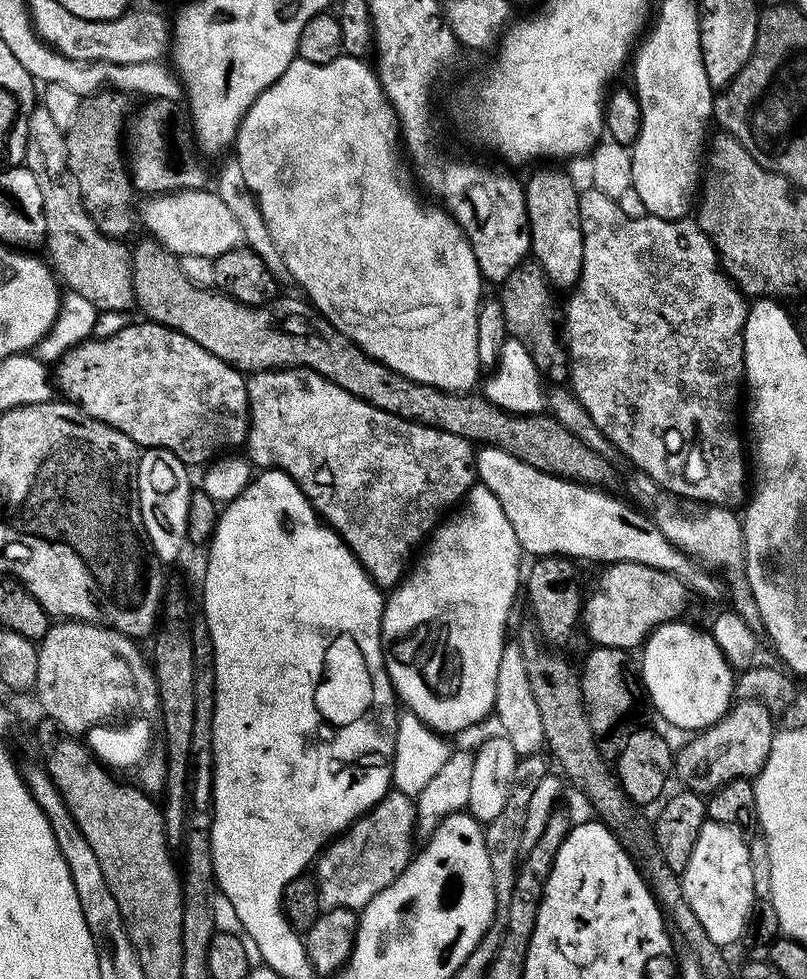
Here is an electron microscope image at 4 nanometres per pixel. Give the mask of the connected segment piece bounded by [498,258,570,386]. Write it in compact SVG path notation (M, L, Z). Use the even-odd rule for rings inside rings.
M528 258L523 264L514 266L504 283L499 285L498 292L509 337L526 346L526 354L530 354L545 381L553 380L553 385L563 385L570 376L570 361L565 333L562 331L562 308L560 304L556 305L557 293L540 265Z

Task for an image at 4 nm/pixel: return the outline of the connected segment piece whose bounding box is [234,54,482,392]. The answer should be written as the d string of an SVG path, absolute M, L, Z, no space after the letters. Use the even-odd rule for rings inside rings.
M347 54L325 64L306 62L299 58L293 60L292 65L282 74L282 78L278 78L274 86L266 89L242 118L240 128L236 131L234 157L242 166L246 185L260 204L270 236L276 243L279 259L282 264L284 260L285 268L300 283L299 291L307 297L312 307L330 320L335 328L345 332L363 352L390 366L390 370L414 382L429 384L447 392L468 392L475 389L472 387L475 386L476 379L478 384L482 376L478 362L478 316L482 303L482 277L476 265L474 250L470 250L466 234L450 213L445 212L443 207L436 205L435 208L432 204L423 204L412 193L412 188L408 185L408 172L400 161L402 133L396 112L390 106L375 71L363 63L365 61L361 57Z

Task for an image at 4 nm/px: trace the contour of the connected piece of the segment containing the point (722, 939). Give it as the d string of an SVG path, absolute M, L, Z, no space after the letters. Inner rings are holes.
M708 820L702 830L698 830L698 840L686 870L679 873L682 894L694 910L706 938L721 946L732 944L740 935L745 935L750 924L752 905L756 903L754 894L754 870L750 862L749 841L739 827Z

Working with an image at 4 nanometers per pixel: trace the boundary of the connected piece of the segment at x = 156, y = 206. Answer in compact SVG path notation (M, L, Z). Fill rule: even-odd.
M183 188L180 192L156 194L145 200L148 201L138 208L139 223L148 227L149 237L164 244L176 256L202 254L215 258L241 247L244 236L238 221L215 191Z

